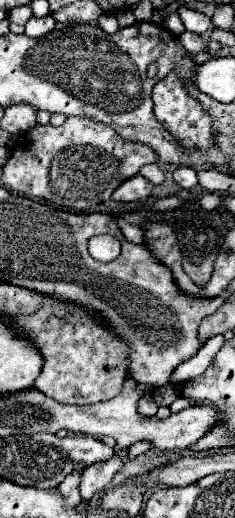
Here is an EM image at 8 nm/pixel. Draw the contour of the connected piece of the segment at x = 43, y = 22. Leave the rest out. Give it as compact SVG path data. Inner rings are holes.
M44 16L44 18L30 18L28 22L26 22L26 36L30 36L30 38L38 38L38 36L42 36L42 34L46 34L46 32L50 32L52 28L56 26L56 20L52 18L52 16Z

